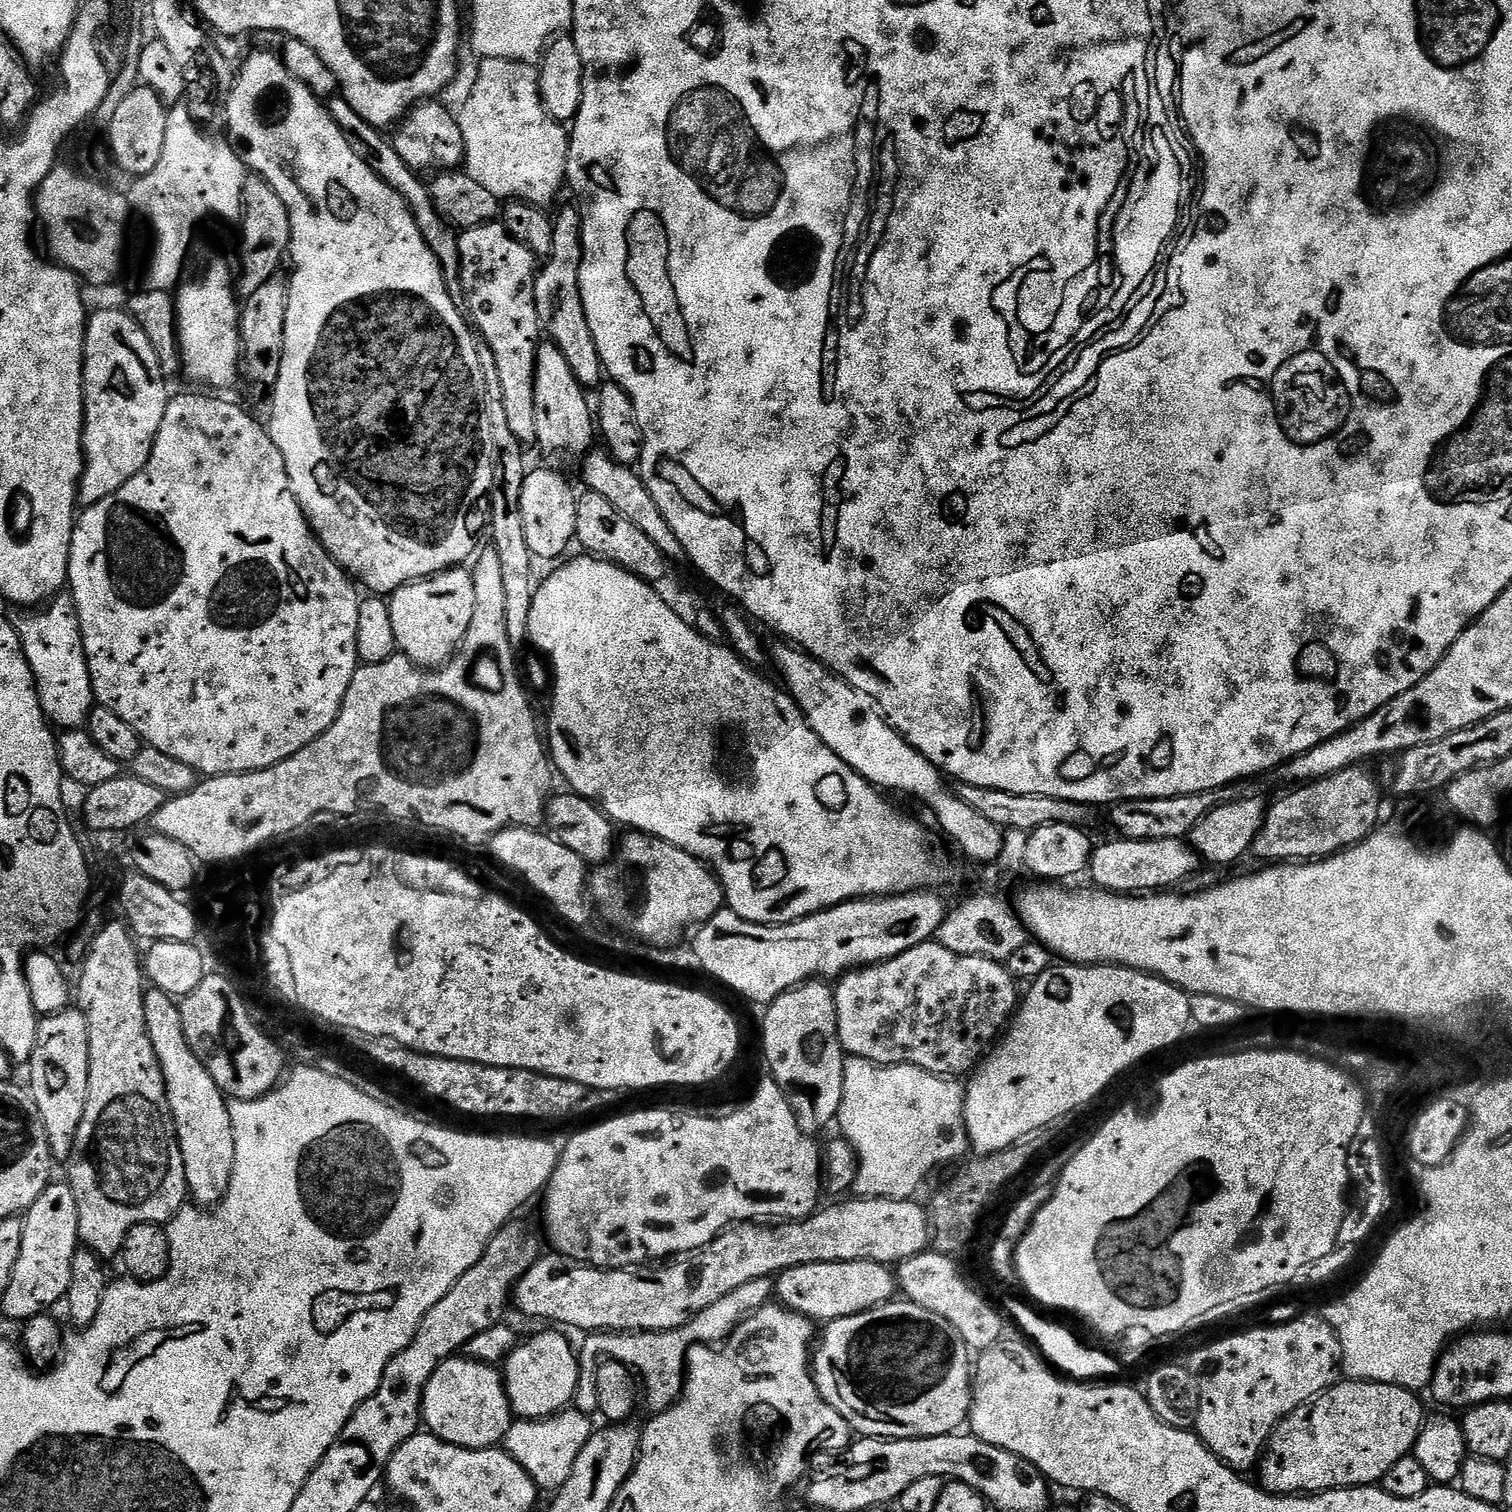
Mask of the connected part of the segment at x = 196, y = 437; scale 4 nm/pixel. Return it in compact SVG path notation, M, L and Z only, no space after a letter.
M184 392L181 396L173 395L166 406L162 426L158 430L152 453L143 470L134 474L134 478L130 478L130 482L123 484L114 494L102 498L102 502L87 505L79 513L77 522L72 527L67 587L70 589L71 598L78 610L84 653L88 659L95 703L99 707L109 708L114 714L118 714L118 718L122 718L122 722L130 722L130 726L134 726L134 730L147 747L162 750L162 754L170 754L170 758L178 758L178 762L186 762L186 766L190 766L204 778L238 776L241 772L261 772L267 768L273 768L274 765L280 764L294 754L298 754L298 750L302 750L310 742L317 740L326 730L330 730L330 726L338 718L340 707L346 698L346 690L350 690L350 682L358 667L360 659L358 654L358 606L362 596L361 593L356 593L357 585L353 583L348 573L332 559L332 555L321 546L320 539L304 517L304 512L296 501L296 495L292 493L292 483L288 477L286 462L282 458L278 446L274 446L272 435L269 434L267 427L263 423L259 424L250 413L243 412L238 405L231 404L228 400L219 400L216 396L195 396L192 392Z

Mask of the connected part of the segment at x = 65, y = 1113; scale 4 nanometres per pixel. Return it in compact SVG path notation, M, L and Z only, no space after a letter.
M69 1006L62 1012L43 1017L36 1025L36 1045L30 1061L32 1084L30 1091L38 1106L38 1114L46 1126L53 1161L67 1161L76 1145L82 1110L86 1110L90 1046L88 1023L79 1007Z

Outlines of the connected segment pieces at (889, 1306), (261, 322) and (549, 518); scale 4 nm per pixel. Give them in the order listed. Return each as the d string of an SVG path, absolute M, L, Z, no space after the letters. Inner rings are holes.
M896 1298L886 1304L880 1304L877 1308L871 1308L865 1312L859 1312L853 1316L843 1316L837 1320L827 1321L828 1328L819 1337L814 1348L814 1355L811 1357L812 1381L815 1382L817 1390L822 1398L847 1422L853 1433L864 1438L883 1438L885 1440L917 1440L918 1438L930 1438L931 1436L947 1436L965 1427L972 1411L972 1381L974 1379L974 1360L970 1355L970 1349L964 1343L963 1338L956 1333L954 1326L946 1322L938 1314L926 1310L922 1306L909 1302L904 1298Z
M287 279L268 280L243 301L240 314L240 342L242 345L242 372L256 384L275 385L284 353L286 306L288 305Z
M536 468L527 473L522 482L522 530L526 534L526 546L532 551L533 557L540 560L559 561L568 547L573 547L576 539L576 502L578 496L568 485L568 480L560 472L552 468Z

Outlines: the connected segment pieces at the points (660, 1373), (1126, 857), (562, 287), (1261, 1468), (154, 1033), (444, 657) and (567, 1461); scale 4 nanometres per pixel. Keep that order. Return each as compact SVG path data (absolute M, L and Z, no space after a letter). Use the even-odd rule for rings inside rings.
M771 1279L755 1280L738 1290L730 1290L726 1298L718 1298L714 1306L702 1310L689 1324L682 1325L669 1332L594 1332L589 1333L578 1355L580 1367L585 1373L593 1373L596 1363L602 1359L616 1360L639 1373L641 1381L646 1384L648 1404L653 1413L664 1412L680 1399L684 1390L684 1378L688 1362L688 1352L696 1344L719 1345L732 1335L732 1331L759 1308L765 1307L773 1299L774 1284ZM769 1299L769 1300L768 1300ZM594 1362L594 1363L593 1363ZM640 1372L641 1373L640 1373Z
M1115 838L1095 849L1090 865L1091 883L1106 892L1121 894L1152 894L1157 890L1172 890L1183 885L1189 876L1201 871L1199 853L1187 839L1126 840Z
M575 207L564 208L555 214L553 249L536 278L536 309L547 339L556 344L558 350L562 350L562 358L566 358L566 362L570 362L570 370L574 370L574 378L578 378L585 389L592 390L601 383L605 370L594 342L594 334L590 334L590 322L586 322L586 310L582 302L580 263L584 260L584 243L581 227L580 214Z
M1341 1379L1339 1382L1333 1384L1327 1392L1317 1396L1315 1400L1303 1404L1300 1408L1295 1408L1272 1431L1267 1449L1258 1465L1258 1473L1260 1472L1260 1480L1258 1479L1259 1487L1263 1488L1265 1492L1272 1493L1273 1496L1298 1496L1301 1494L1315 1494L1317 1492L1333 1492L1336 1488L1366 1488L1379 1485L1383 1481L1386 1470L1390 1470L1390 1466L1394 1466L1394 1462L1398 1462L1398 1458L1407 1456L1413 1451L1420 1431L1423 1430L1426 1413L1424 1414L1424 1408L1420 1405L1420 1400L1416 1396L1419 1395L1410 1388L1399 1388L1398 1386L1379 1384L1378 1382L1370 1382L1369 1380Z
M165 992L144 993L146 1030L154 1046L154 1054L164 1075L168 1105L176 1127L182 1162L186 1166L189 1197L204 1206L215 1206L224 1199L236 1161L236 1139L228 1113L229 1101L208 1073L204 1061L190 1050L182 1030L179 1003Z
M464 566L449 568L426 580L403 584L388 600L397 649L419 667L429 670L440 667L456 653L456 645L466 630L470 630L475 605L472 573Z
M569 1406L562 1412L555 1412L543 1420L513 1419L510 1430L502 1441L504 1451L530 1474L541 1493L555 1494L560 1487L570 1478L570 1470L574 1470L574 1462L578 1454L582 1454L582 1446L592 1436L594 1424L591 1424L580 1412L575 1412L575 1407Z

